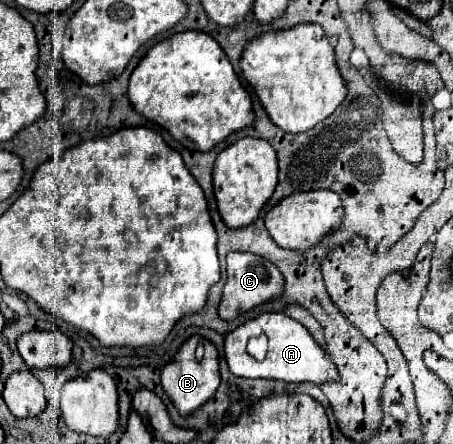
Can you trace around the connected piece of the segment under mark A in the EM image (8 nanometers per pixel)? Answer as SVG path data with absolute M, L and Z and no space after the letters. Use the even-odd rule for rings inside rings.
M283 311L261 313L259 317L249 319L249 321L241 323L239 327L235 327L233 331L229 331L225 335L225 361L227 361L229 371L233 375L247 377L247 379L281 379L287 383L311 381L317 385L323 385L325 381L339 379L335 365L323 353L323 349L313 341L313 337L305 331L305 327L299 321L285 315ZM261 333L265 333L269 337L269 351L263 361L257 361L247 353L245 347L247 347L249 337L261 335Z

